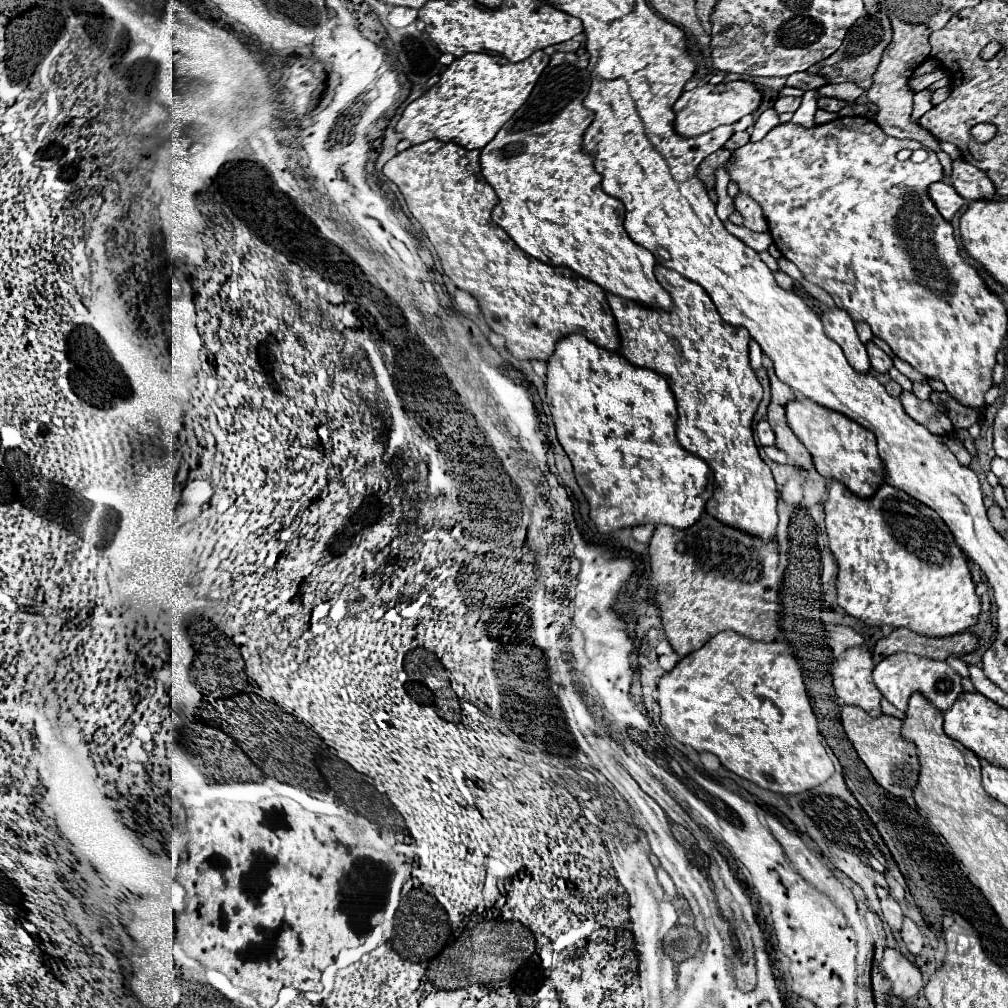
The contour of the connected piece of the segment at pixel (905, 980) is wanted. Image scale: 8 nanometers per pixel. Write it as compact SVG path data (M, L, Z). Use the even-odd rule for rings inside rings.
M885 948L881 966L883 966L887 978L891 980L893 994L899 996L901 1000L907 1000L921 992L923 976L921 976L919 968L913 962L909 962L909 958L903 956L899 950Z

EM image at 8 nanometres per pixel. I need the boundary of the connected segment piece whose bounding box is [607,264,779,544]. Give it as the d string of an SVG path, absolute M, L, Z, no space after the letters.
M657 264L655 276L673 298L671 312L651 310L637 302L619 298L615 294L607 294L609 306L617 320L619 338L621 338L619 352L633 366L647 368L647 370L661 374L667 380L671 392L675 394L677 410L679 410L677 440L687 452L703 458L715 478L715 490L707 502L707 514L713 514L719 522L733 526L741 532L747 532L751 536L757 536L767 544L775 538L775 530L779 522L779 516L777 516L779 494L777 494L775 480L773 480L769 466L761 460L757 452L753 430L751 430L753 414L757 412L757 406L763 398L763 388L759 380L755 378L755 372L749 366L749 356L747 356L751 336L745 328L735 328L723 322L709 294L705 294L705 290L697 286L695 282L683 278L675 270L669 270L661 264Z

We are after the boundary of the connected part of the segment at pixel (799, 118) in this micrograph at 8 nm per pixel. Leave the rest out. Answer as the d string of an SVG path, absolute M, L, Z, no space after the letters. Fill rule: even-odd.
M817 90L805 92L803 104L793 114L793 122L795 124L801 124L801 126L813 126L815 124L813 118L815 118L815 112L817 112L817 100L819 100L819 92Z

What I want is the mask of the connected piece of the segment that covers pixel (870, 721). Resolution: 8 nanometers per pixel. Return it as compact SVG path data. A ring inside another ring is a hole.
M843 706L841 722L843 722L847 738L851 740L859 758L871 770L877 784L881 784L893 796L909 798L917 784L919 760L917 760L915 746L901 738L901 720L887 716L887 714L881 714L879 718L871 718L865 710L857 706Z

